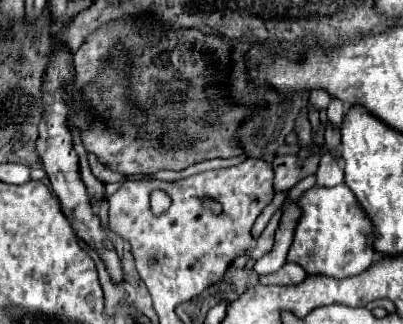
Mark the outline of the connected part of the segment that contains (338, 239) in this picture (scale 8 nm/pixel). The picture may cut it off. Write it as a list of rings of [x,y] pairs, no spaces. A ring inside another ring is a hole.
[[[344,183],[336,187],[312,187],[298,199],[298,205],[304,215],[298,221],[288,261],[300,263],[308,275],[322,273],[334,279],[358,275],[370,267],[376,257],[374,225],[358,205],[350,187]]]

